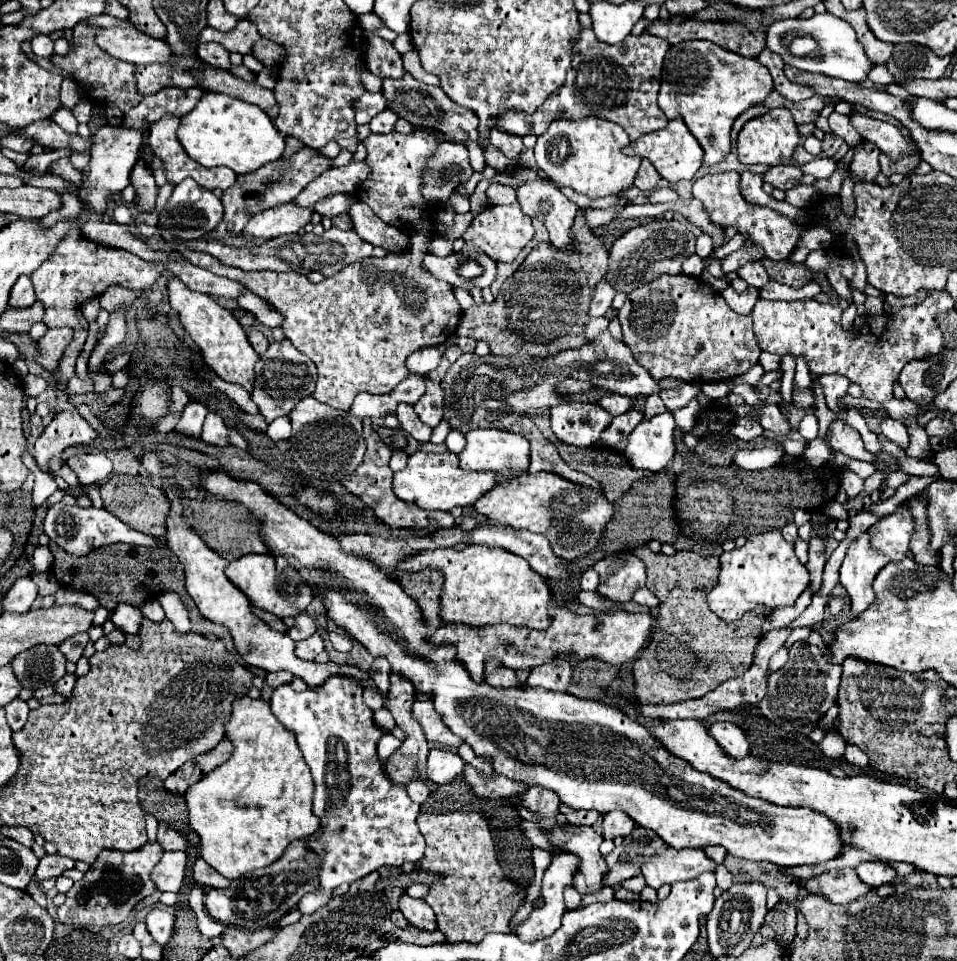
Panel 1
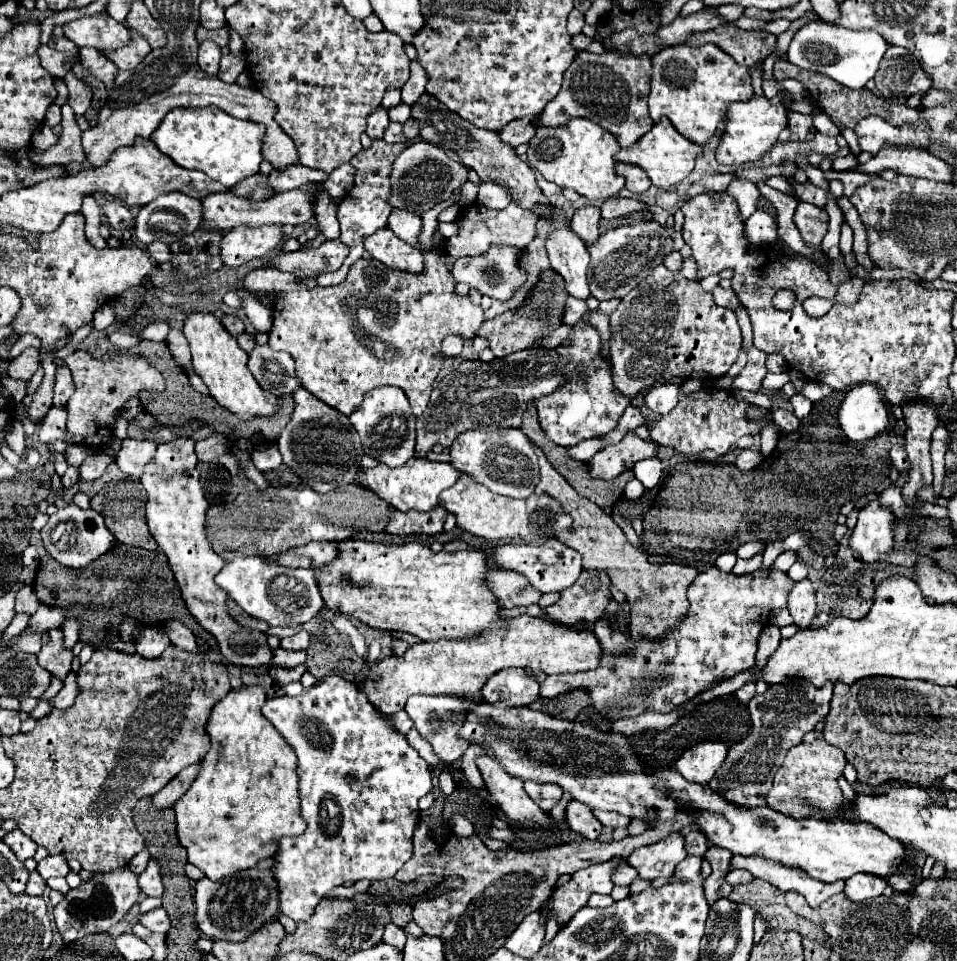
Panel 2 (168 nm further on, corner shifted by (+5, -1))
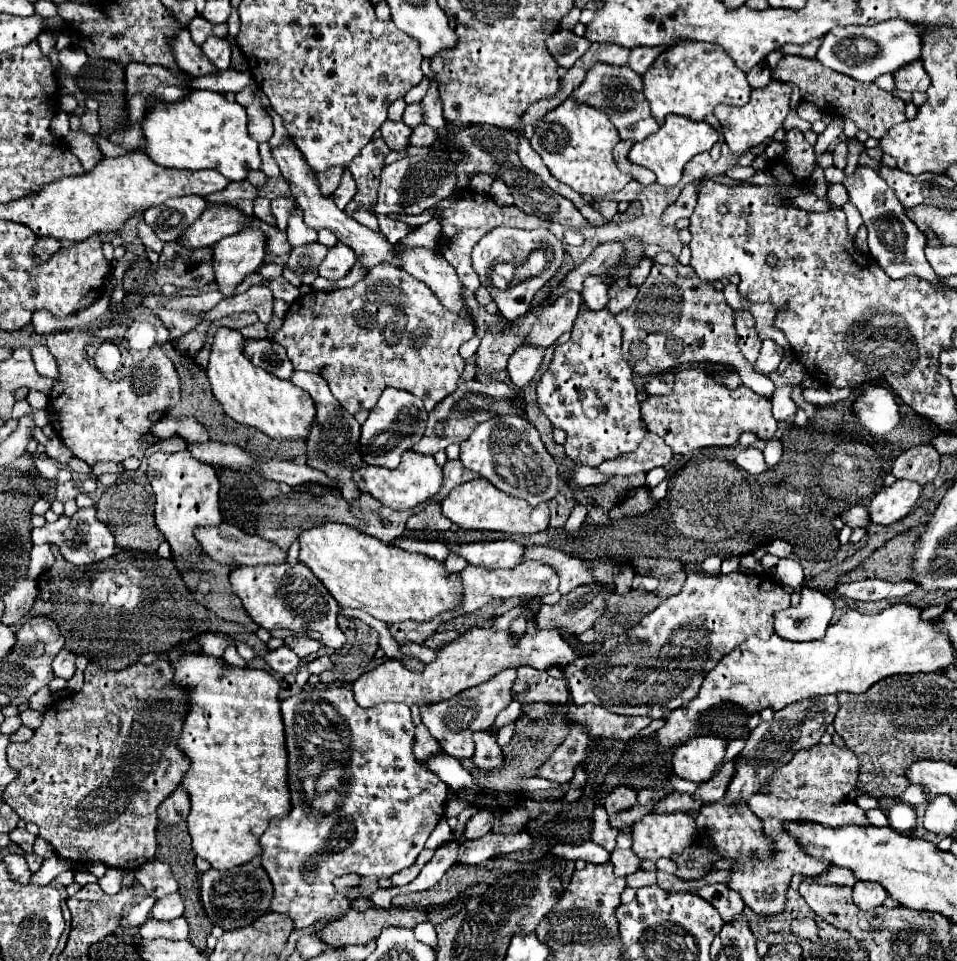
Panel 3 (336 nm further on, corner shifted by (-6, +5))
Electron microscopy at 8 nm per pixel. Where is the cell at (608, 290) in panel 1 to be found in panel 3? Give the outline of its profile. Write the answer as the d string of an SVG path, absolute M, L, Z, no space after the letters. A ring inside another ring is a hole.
M573 290L565 292L547 310L543 310L539 320L527 334L527 340L535 346L551 346L561 334L573 330L573 322L579 316L579 310L581 310L581 294Z

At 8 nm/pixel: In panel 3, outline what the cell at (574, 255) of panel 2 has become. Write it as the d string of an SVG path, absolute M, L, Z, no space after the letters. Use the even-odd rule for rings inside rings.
M587 276L583 282L583 302L589 310L603 310L609 296L607 296L607 286L597 278L597 276Z

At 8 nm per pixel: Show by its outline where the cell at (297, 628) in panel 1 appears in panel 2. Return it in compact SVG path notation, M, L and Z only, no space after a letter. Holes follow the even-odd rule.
M298 632L290 638L280 640L280 648L284 648L284 650L306 650L308 644L310 644L310 636L306 632Z

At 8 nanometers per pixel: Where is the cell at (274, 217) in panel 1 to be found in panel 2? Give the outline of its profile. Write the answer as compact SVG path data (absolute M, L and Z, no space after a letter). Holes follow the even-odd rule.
M238 226L222 238L220 258L226 268L238 268L248 260L262 258L270 250L276 250L278 244L282 244L282 226Z

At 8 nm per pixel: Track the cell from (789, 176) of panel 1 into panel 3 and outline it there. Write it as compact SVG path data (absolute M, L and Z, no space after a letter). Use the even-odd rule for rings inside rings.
M831 184L829 186L829 192L827 192L827 200L835 206L843 206L849 198L847 198L847 192L845 192L845 186L841 184Z

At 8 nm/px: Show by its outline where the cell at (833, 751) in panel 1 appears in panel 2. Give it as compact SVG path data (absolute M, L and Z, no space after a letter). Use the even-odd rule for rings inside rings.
M816 738L812 744L794 746L780 770L774 776L774 786L766 796L766 804L790 818L822 818L834 820L834 810L842 810L844 796L838 784L846 768L846 756L840 748L828 744L822 738Z

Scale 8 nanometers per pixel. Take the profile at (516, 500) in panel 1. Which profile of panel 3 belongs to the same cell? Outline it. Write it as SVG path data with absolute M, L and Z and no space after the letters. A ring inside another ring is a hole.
M475 478L453 488L451 494L441 502L441 508L451 522L459 524L465 530L499 530L505 534L535 534L549 528L549 508L545 502L531 508L529 502L497 490L491 482L483 478Z

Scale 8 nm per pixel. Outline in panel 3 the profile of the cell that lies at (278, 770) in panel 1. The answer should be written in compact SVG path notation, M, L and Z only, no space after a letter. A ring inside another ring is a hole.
M185 654L181 660L177 660L173 664L175 668L175 680L179 680L181 686L187 686L191 690L189 702L191 702L191 712L185 720L185 728L179 740L179 748L181 752L185 752L191 758L191 768L183 778L183 788L189 792L191 798L191 812L187 816L187 828L191 834L191 846L193 852L201 858L205 858L215 870L229 870L233 866L241 866L247 864L249 860L253 860L255 856L261 856L261 846L259 846L259 838L261 834L267 830L269 820L271 818L283 818L291 812L291 794L289 794L289 782L287 782L287 748L285 748L285 732L283 732L283 720L281 720L281 712L279 712L279 680L267 672L267 670L253 670L253 668L225 668L221 670L221 660L213 658L213 656L205 656L205 654Z

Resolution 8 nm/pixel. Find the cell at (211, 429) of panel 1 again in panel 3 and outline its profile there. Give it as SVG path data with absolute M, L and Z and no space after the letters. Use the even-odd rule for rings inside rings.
M167 418L167 420L161 420L161 422L153 425L152 432L157 436L163 436L163 438L169 438L171 434L181 434L187 442L197 442L197 444L209 442L209 434L193 418Z

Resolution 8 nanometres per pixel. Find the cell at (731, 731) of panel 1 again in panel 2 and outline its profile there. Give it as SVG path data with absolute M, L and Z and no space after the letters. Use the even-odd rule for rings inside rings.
M700 742L688 748L676 760L674 770L678 770L688 782L708 784L716 770L722 766L726 754L728 748L722 742Z

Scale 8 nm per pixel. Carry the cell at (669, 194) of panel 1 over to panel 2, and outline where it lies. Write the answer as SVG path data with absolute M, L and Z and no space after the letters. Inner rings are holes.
M610 198L606 200L600 210L602 210L602 216L604 218L618 218L618 216L626 216L630 212L638 212L638 210L644 210L646 206L638 200L632 200L632 198Z

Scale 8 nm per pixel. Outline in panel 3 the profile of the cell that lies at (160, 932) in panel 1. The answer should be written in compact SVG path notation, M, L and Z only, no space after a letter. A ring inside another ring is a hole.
M173 894L173 896L165 896L165 898L157 900L153 910L151 910L151 914L153 914L155 920L173 920L173 918L179 918L183 914L181 896Z

